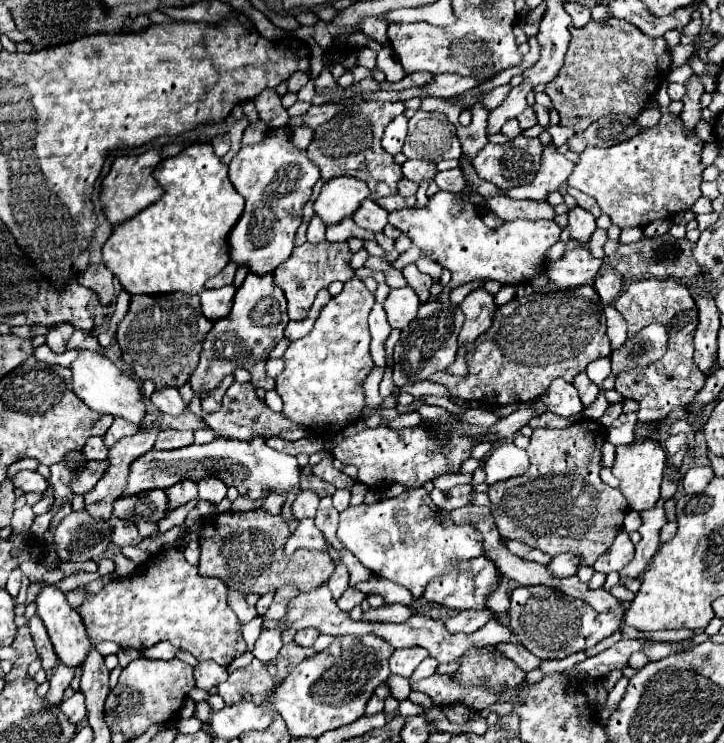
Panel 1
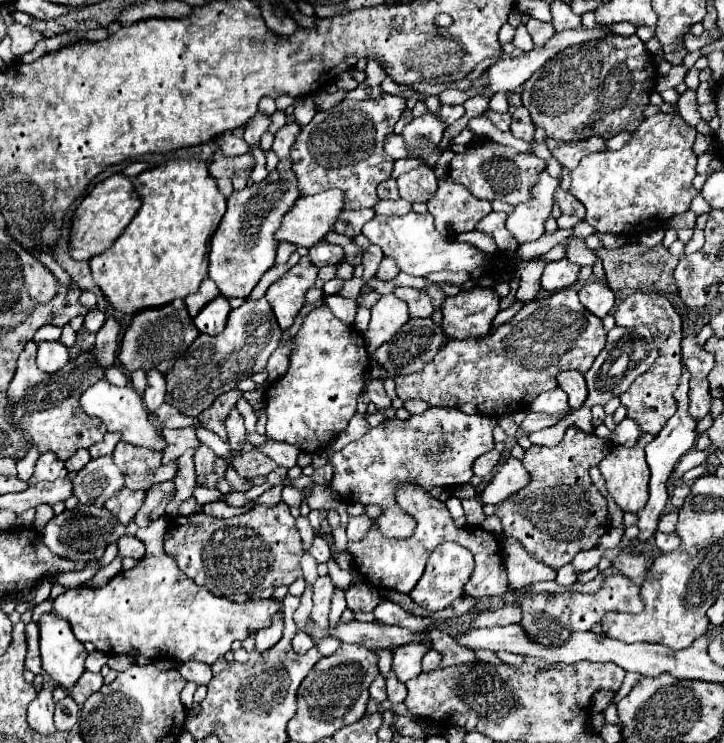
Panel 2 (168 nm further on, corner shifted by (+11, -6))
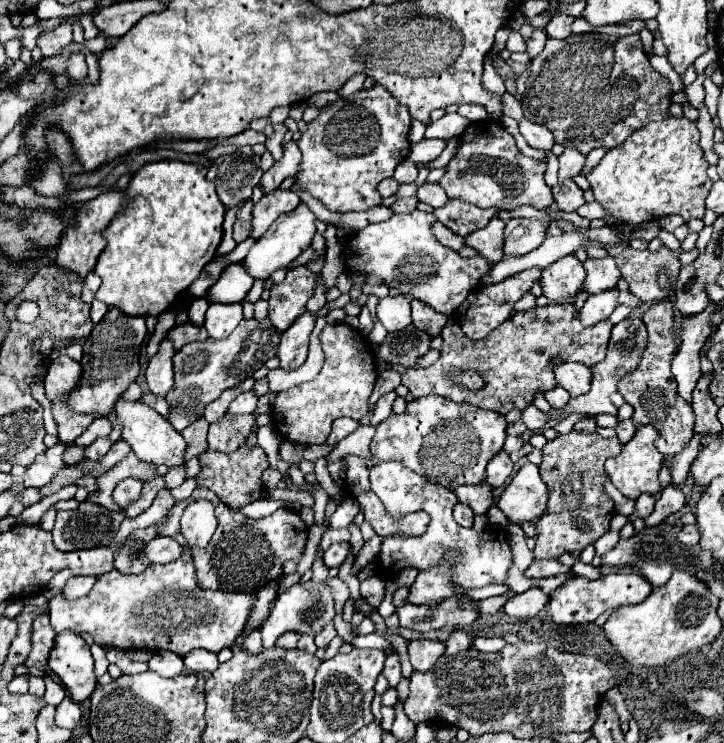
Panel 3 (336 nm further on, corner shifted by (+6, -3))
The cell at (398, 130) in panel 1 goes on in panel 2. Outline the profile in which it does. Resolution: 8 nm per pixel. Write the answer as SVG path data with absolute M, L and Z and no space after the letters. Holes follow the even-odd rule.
M393 135L385 145L387 145L385 153L387 153L387 155L393 155L393 159L409 157L409 151L407 151L407 147L405 147L405 141L403 141L399 135Z

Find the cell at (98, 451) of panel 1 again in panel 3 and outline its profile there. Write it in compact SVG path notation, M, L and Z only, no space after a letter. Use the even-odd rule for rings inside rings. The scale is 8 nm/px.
M70 444L70 446L66 448L62 460L64 460L68 466L74 466L74 464L82 462L82 460L84 460L84 448L80 448L80 446L76 446L76 444Z

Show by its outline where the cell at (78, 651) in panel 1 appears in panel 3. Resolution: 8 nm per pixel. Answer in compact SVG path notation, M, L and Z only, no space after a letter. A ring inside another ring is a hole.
M72 630L60 632L50 650L48 666L54 674L58 674L74 700L82 702L94 692L94 658L88 642L80 634Z

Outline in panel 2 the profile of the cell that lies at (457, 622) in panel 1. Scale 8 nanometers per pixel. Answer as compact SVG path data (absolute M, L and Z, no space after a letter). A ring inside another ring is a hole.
M517 603L499 607L499 609L491 609L485 613L479 613L477 619L473 621L473 627L491 627L491 625L511 625L511 623L519 623L521 621L521 609L517 607Z

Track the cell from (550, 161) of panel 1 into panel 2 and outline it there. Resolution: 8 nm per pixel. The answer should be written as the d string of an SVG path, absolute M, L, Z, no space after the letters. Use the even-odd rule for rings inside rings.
M547 171L539 175L539 183L533 187L533 199L519 203L509 215L509 231L519 245L539 239L545 233L545 221L551 215L553 191L559 181L551 179Z

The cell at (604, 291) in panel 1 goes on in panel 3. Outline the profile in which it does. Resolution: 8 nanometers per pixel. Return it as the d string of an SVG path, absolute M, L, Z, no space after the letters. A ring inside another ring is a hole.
M612 288L612 290L604 290L604 292L598 292L598 294L592 294L588 296L588 300L584 302L582 306L582 312L580 312L580 320L582 324L586 326L592 326L600 320L606 320L612 310L620 304L624 306L637 307L640 306L643 302L634 294L630 292L622 292L618 288Z

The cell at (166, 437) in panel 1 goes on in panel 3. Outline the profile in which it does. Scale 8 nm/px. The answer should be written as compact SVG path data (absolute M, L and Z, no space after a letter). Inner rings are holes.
M198 418L194 424L190 424L188 428L184 428L180 432L186 440L186 452L184 452L184 460L190 460L194 456L200 456L204 454L208 448L206 448L206 434L208 434L208 424L204 418Z

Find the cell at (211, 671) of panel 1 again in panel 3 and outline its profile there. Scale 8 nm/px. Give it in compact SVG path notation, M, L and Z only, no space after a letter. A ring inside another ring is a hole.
M194 650L190 652L186 658L184 658L184 666L188 670L194 670L194 672L214 672L218 668L218 658L214 652L206 652L206 650Z

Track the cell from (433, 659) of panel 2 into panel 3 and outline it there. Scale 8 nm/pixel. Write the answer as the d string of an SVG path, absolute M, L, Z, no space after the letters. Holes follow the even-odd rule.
M464 630L454 632L454 634L446 640L446 650L444 650L444 656L454 656L456 652L462 652L462 650L470 648L472 638L474 638L474 634L472 634L472 632L464 632Z

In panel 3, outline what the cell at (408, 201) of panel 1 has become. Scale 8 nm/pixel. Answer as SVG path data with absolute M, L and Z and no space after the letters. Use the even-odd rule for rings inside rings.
M416 196L398 198L398 200L392 204L392 212L412 212L412 210L416 210L416 204L418 204L418 198L416 198Z

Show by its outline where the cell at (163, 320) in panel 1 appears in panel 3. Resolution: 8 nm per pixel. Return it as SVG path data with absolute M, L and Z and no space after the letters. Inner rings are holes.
M184 322L184 324L176 324L174 328L170 328L168 332L168 340L172 342L174 350L178 352L184 344L188 342L196 342L196 340L206 340L208 338L208 332L204 326L194 326L190 322Z

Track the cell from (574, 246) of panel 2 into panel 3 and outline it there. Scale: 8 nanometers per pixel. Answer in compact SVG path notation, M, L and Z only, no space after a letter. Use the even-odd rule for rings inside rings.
M588 256L584 260L584 270L586 270L586 280L584 280L582 288L590 294L602 292L606 288L614 288L620 278L618 266L612 256L606 256L606 258Z

